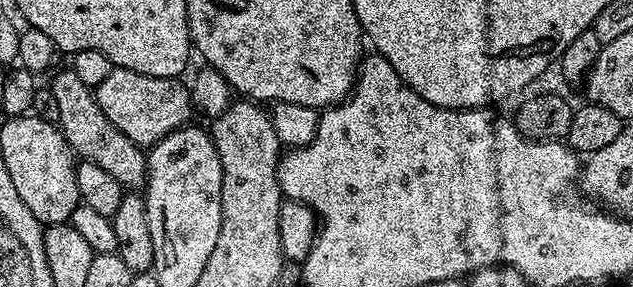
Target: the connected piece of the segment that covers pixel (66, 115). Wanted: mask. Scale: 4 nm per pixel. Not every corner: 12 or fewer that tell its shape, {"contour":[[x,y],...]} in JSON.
{"contour":[[72,67],[47,87],[81,160],[126,190],[144,189],[146,149],[99,110]]}

